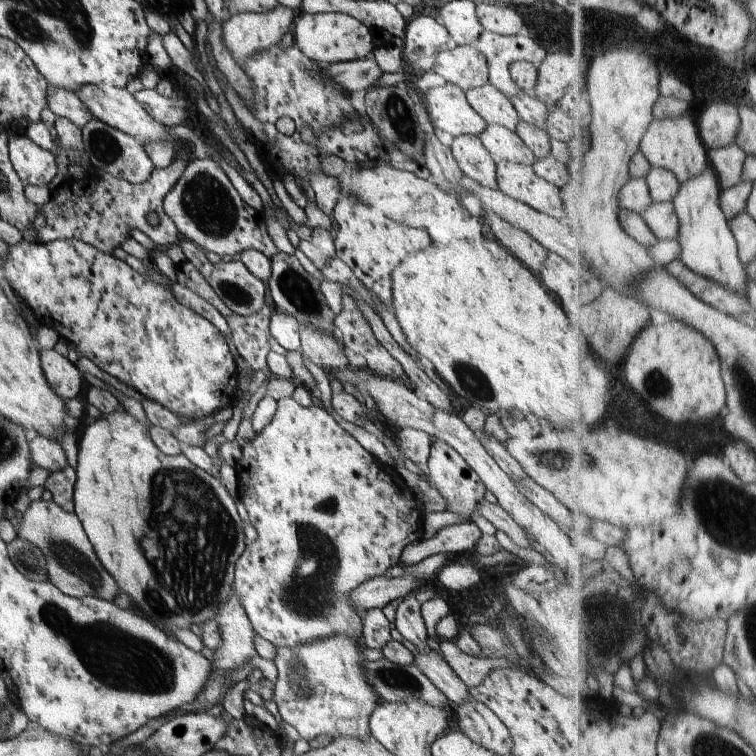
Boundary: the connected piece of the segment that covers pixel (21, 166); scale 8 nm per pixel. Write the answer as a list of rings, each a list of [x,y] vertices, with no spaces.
[[[20,131],[16,138],[12,138],[8,142],[9,160],[22,184],[26,187],[29,185],[37,185],[40,187],[51,184],[52,179],[58,174],[56,158],[54,153],[49,150],[42,150],[38,144],[30,142],[30,138]]]

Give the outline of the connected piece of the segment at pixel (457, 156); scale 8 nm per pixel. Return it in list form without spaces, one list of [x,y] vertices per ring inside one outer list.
[[[478,135],[454,137],[451,154],[466,178],[484,188],[498,189],[496,163]]]

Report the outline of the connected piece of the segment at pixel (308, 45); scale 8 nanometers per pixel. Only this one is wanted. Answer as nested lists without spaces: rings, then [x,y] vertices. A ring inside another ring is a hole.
[[[299,13],[293,32],[294,43],[302,54],[321,65],[366,59],[376,48],[370,30],[343,13]]]

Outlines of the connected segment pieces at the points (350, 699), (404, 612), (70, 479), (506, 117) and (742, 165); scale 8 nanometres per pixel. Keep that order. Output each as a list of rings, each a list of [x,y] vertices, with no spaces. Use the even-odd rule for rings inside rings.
[[[334,634],[326,638],[318,638],[314,642],[304,642],[294,648],[290,646],[276,646],[274,666],[278,676],[273,683],[273,701],[284,722],[293,726],[300,735],[300,739],[312,741],[320,735],[328,736],[332,741],[340,736],[354,736],[358,740],[366,740],[369,730],[370,716],[381,703],[374,688],[368,684],[362,672],[361,640],[350,638],[348,634]]]
[[[411,595],[396,606],[396,630],[404,640],[412,642],[415,646],[414,653],[424,652],[429,649],[426,642],[428,634],[421,614],[422,604]]]
[[[68,465],[58,472],[50,473],[43,485],[45,490],[52,493],[53,502],[65,512],[75,513],[73,491],[76,480],[75,469]]]
[[[491,83],[465,92],[470,107],[490,124],[498,124],[510,131],[516,131],[520,119],[508,96]]]
[[[732,144],[726,148],[714,148],[709,151],[711,162],[719,172],[723,189],[728,190],[745,182],[746,160],[750,154],[740,144]]]

